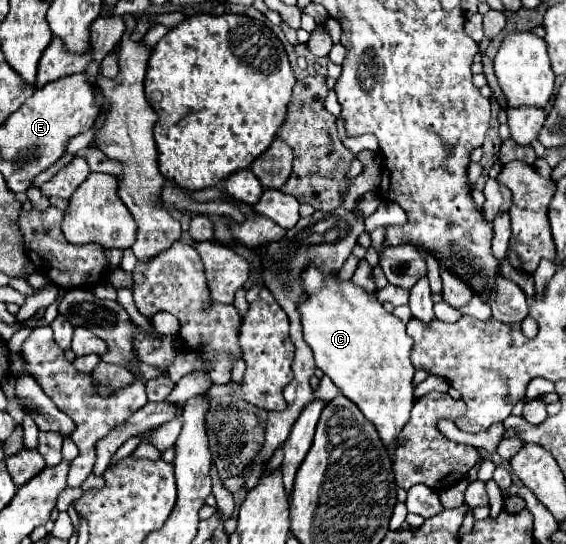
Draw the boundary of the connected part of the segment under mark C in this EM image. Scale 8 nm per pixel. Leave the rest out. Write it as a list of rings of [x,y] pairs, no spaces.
[[[308,265],[308,269],[302,271],[300,279],[302,279],[304,301],[298,303],[298,311],[300,311],[304,341],[310,345],[314,353],[316,367],[322,369],[324,375],[328,375],[332,383],[352,403],[358,405],[364,417],[374,423],[384,445],[390,445],[408,423],[410,411],[414,407],[412,377],[416,369],[410,363],[412,339],[406,333],[406,325],[382,307],[382,303],[376,299],[376,293],[368,293],[362,287],[354,285],[352,281],[342,281],[334,271],[322,273],[316,265]]]

